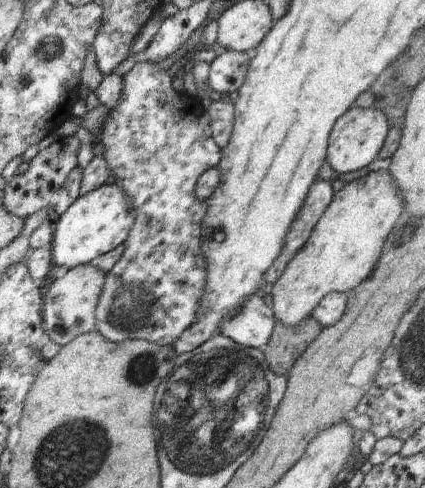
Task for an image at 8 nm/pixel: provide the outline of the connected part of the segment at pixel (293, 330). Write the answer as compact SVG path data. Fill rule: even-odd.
M312 315L296 326L286 326L277 319L271 338L262 350L272 372L276 376L288 375L295 361L307 353L307 347L320 336L322 328Z

